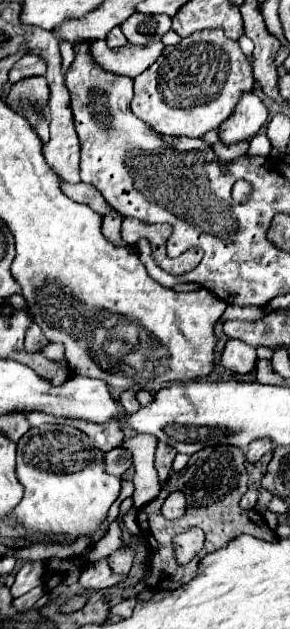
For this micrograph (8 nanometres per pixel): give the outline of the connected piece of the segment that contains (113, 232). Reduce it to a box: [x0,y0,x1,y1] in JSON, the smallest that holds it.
[102,211,136,252]

